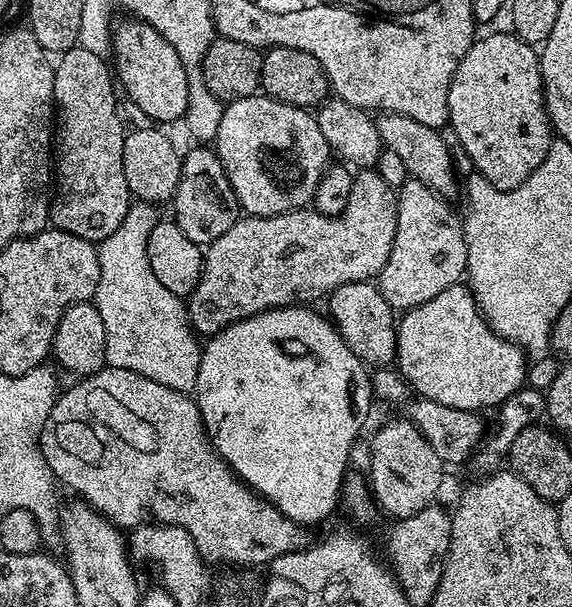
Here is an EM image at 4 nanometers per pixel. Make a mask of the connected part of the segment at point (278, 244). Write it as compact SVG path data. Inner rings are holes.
M374 168L360 169L353 176L353 191L349 191L349 204L341 215L321 215L314 207L294 209L272 217L240 216L239 220L203 254L203 270L197 287L186 298L187 318L196 334L204 338L219 333L235 321L244 321L270 309L283 309L286 305L306 306L319 296L330 295L345 283L374 282L393 251L393 235L397 235L396 190Z

